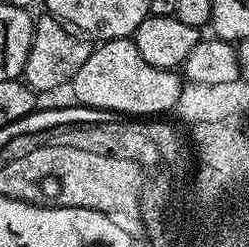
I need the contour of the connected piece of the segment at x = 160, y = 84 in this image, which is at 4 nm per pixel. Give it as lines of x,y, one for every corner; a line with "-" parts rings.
128,37
98,42
80,72
68,83
68,90
74,93
77,105
108,110
114,116
162,116
165,110
173,111
179,105
184,95
182,86
183,79
175,71
152,68
140,56
133,37

